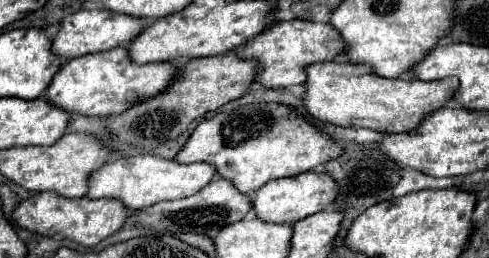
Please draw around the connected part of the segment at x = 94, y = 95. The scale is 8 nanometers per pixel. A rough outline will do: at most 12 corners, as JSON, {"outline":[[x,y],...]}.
{"outline":[[127,49],[65,61],[49,103],[85,117],[123,113],[161,93],[169,63]]}

